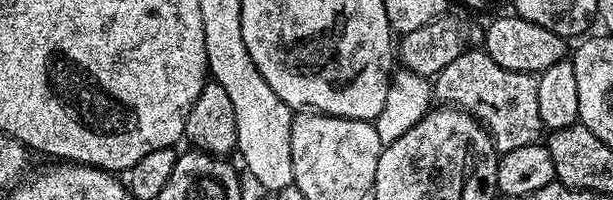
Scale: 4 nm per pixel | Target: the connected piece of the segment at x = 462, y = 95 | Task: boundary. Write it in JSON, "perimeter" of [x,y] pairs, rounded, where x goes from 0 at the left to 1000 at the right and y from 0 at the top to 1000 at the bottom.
{"perimeter":[[[762,240],[723,360],[703,410],[705,485],[715,515],[742,530],[770,570],[790,630],[804,730],[817,770],[834,740],[853,740],[853,720],[878,705],[886,670],[879,600],[879,440],[868,370],[814,340],[808,300],[785,240]]]}

